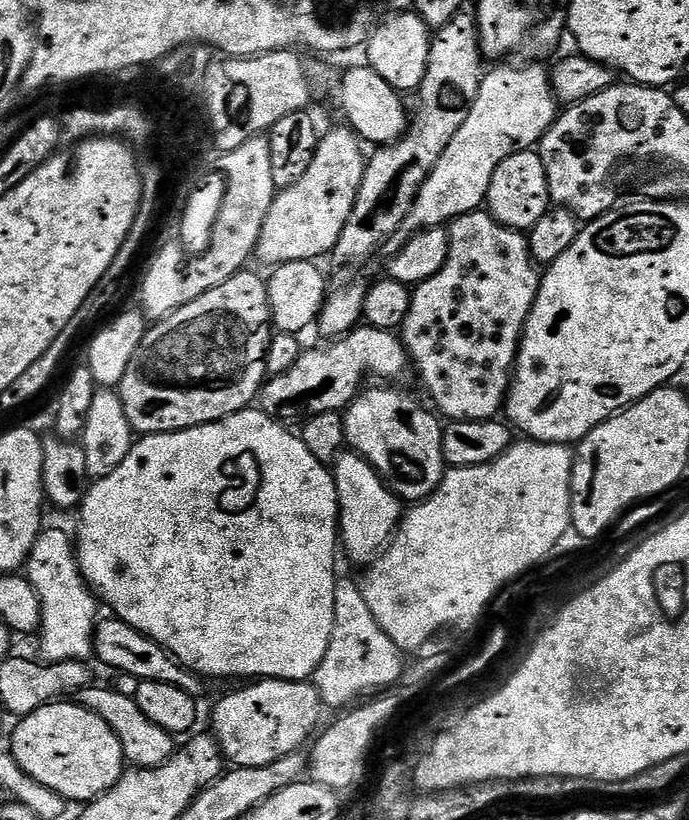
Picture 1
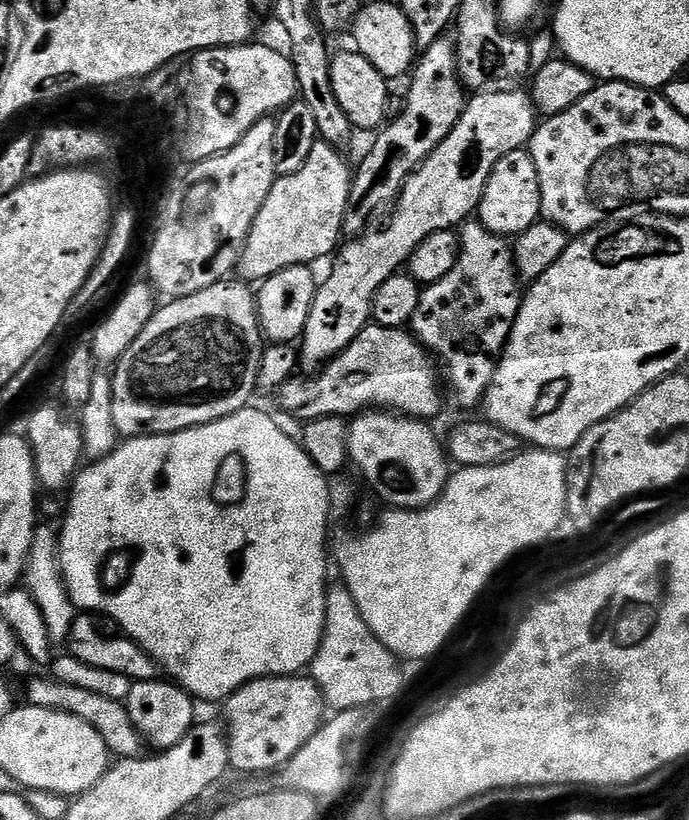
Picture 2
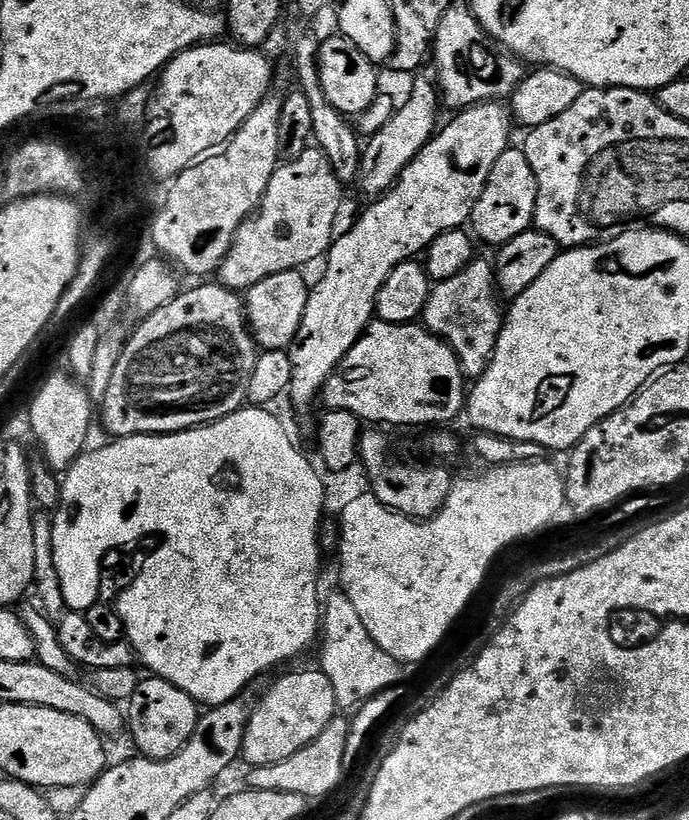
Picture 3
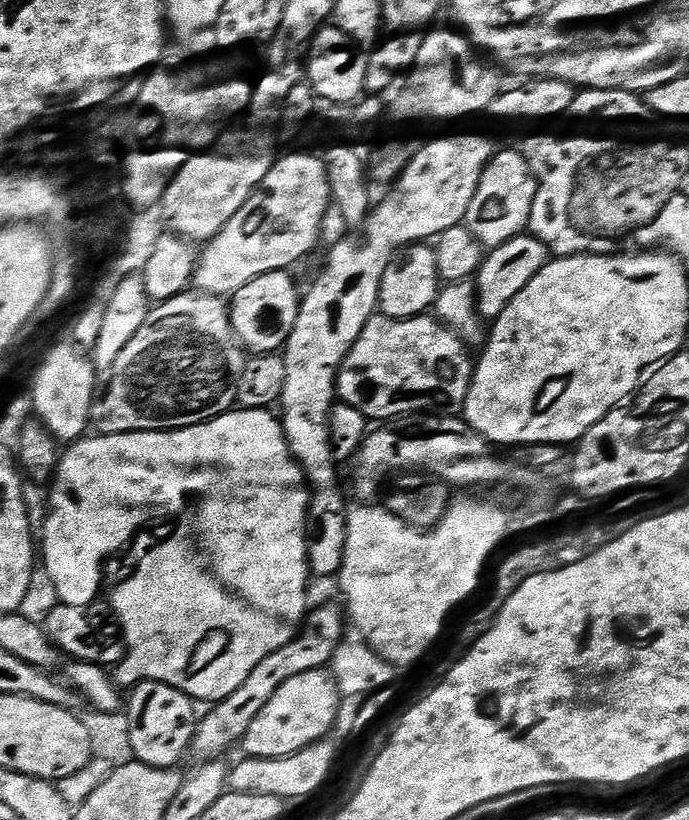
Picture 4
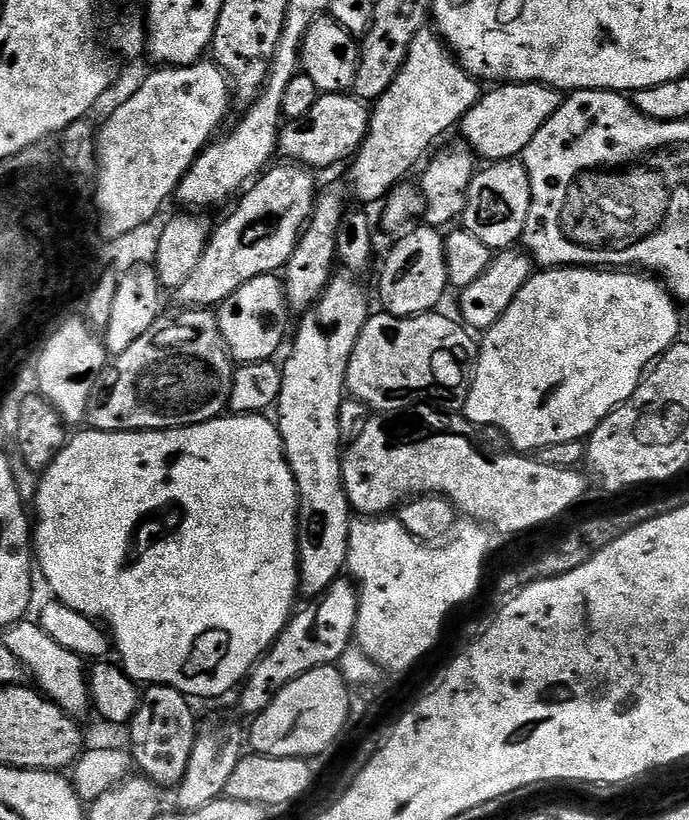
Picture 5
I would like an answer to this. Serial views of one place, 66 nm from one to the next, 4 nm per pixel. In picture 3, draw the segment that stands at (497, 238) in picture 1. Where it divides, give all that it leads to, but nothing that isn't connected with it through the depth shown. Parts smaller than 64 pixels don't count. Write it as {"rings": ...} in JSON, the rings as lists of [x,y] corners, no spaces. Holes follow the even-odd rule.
{"rings":[[[473,259],[461,272],[454,274],[454,278],[439,281],[428,295],[422,317],[423,327],[452,347],[465,377],[481,376],[492,360],[500,327],[504,325],[500,303],[496,270],[491,259]]]}

